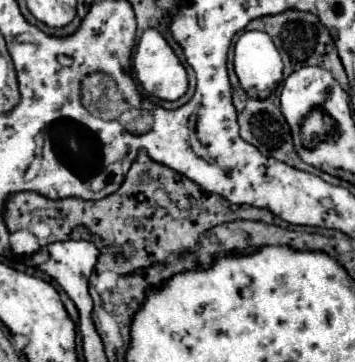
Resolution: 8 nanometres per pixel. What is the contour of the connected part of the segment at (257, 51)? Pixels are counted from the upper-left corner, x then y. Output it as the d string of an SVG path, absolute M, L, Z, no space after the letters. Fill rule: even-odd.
M244 32L234 44L234 68L240 86L252 98L270 96L283 78L283 62L266 32Z

